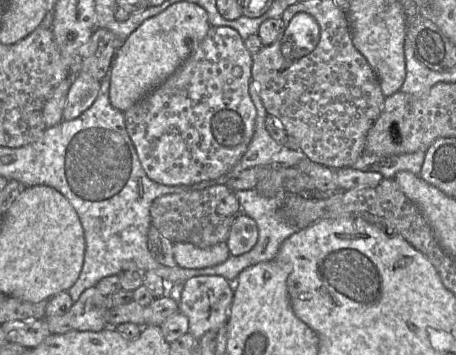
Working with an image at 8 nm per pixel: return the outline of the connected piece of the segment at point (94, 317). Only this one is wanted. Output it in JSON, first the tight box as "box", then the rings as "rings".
{"box":[45,288,108,334],"rings":[[[97,288],[83,291],[70,310],[61,316],[45,317],[51,334],[69,331],[101,331],[108,327],[108,297]]]}

